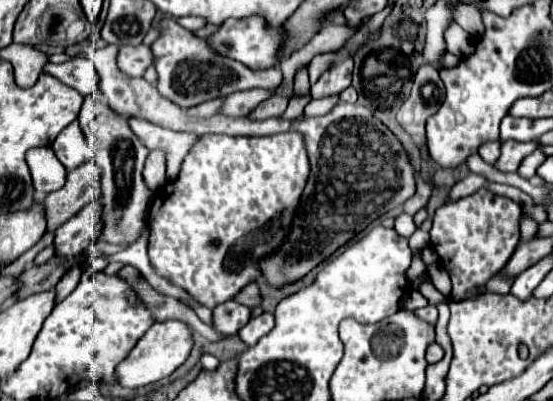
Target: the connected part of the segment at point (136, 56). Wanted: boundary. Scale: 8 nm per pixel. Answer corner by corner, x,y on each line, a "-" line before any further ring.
146,45
120,47
118,67
130,77
142,77
144,71
154,63
154,53

